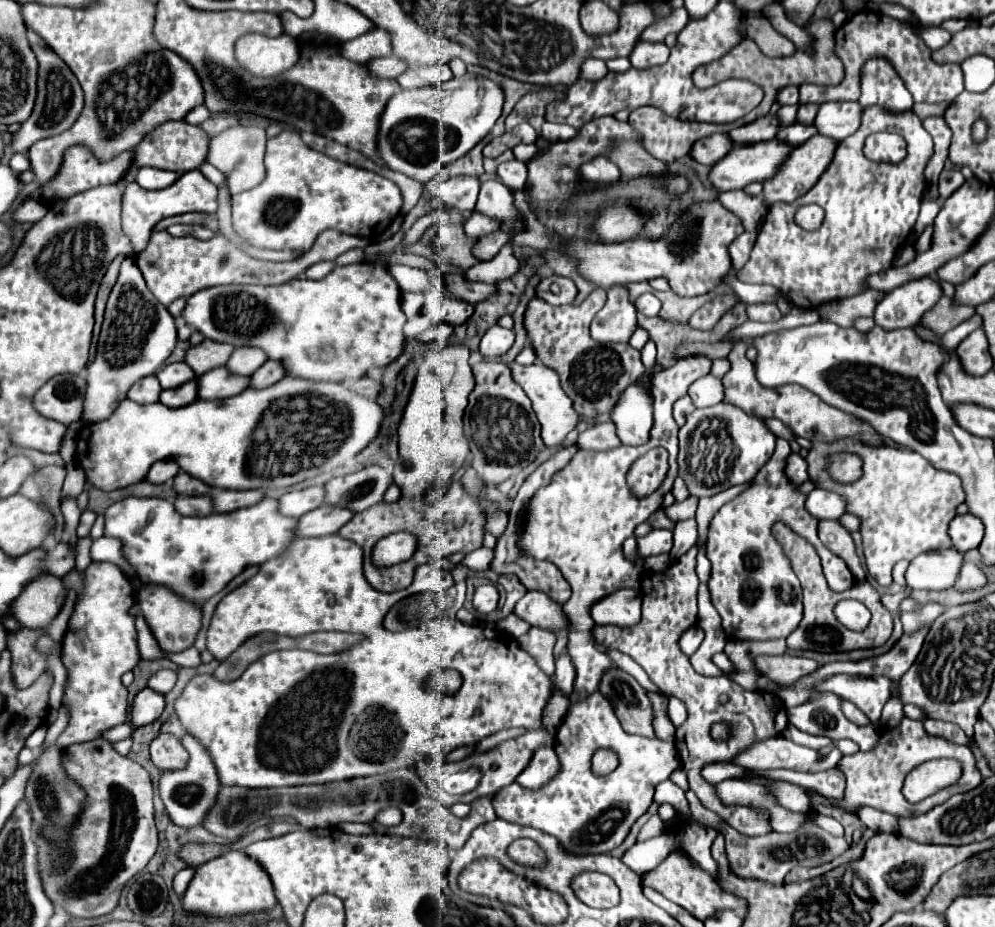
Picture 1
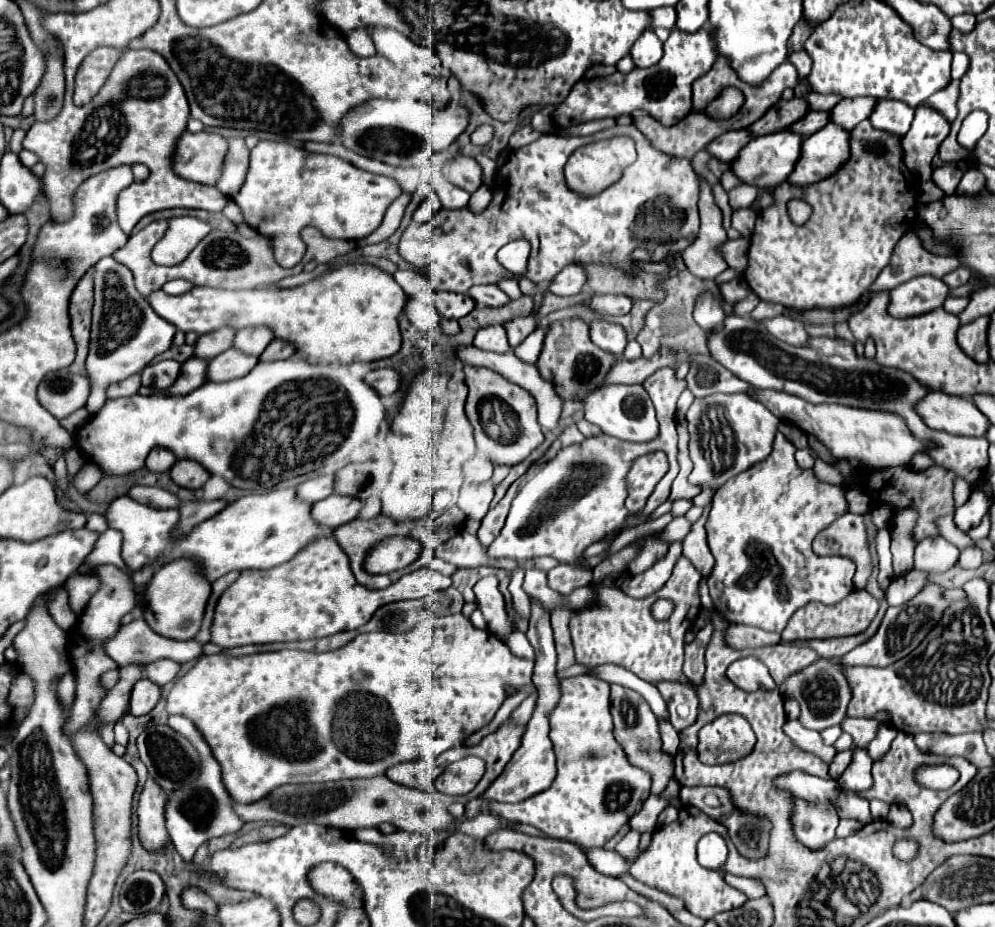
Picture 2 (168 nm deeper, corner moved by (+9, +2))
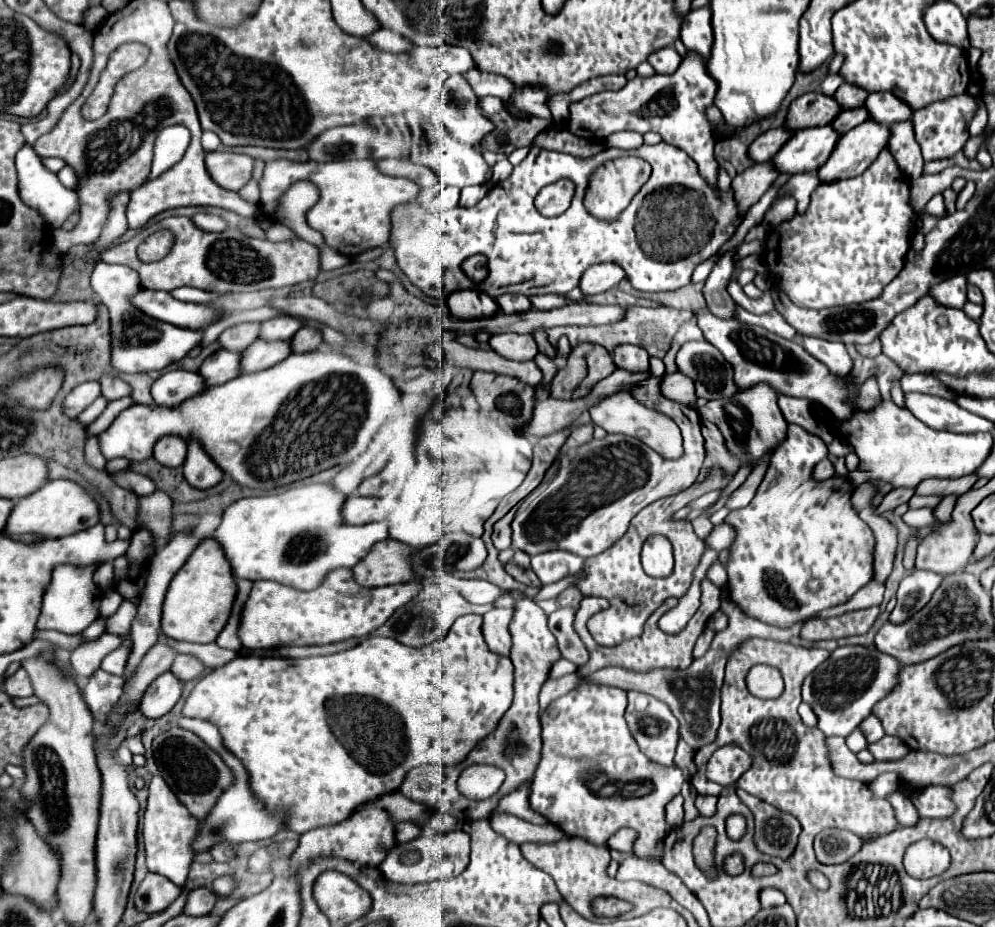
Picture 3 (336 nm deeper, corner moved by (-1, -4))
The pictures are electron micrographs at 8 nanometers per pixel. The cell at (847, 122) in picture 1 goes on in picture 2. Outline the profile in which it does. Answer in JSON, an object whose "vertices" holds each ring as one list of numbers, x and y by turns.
{"vertices":[[853,97,843,99,833,109,833,123,845,125,845,129,853,129,857,123,865,121,877,105,877,97]]}

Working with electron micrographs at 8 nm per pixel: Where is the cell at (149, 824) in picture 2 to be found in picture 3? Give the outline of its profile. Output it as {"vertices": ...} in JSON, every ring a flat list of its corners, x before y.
{"vertices":[[155,775,149,783,149,801,147,811,143,819,143,839,145,839,145,851,147,851,147,867,149,871,155,871,159,875,169,877,179,887,185,883,189,865,193,861,191,841,197,835,199,821,179,803,179,799,173,795,173,791,167,787,161,775]]}

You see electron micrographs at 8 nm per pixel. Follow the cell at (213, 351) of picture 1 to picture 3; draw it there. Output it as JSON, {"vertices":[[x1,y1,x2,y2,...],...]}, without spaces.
{"vertices":[[239,323,239,325,227,327,217,341,223,349,241,353,257,339,257,335,259,335,259,323]]}

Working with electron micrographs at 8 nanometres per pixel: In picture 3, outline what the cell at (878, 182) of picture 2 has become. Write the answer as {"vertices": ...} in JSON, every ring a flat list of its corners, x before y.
{"vertices":[[885,147,865,173,853,179,821,183,811,193,811,203,803,215,795,213,791,219,779,223,779,227,773,227,765,243,765,265,775,283,779,283,779,289,797,307,827,309,865,303,879,297,883,287,899,275,911,247,911,235,917,229,917,213,909,205,909,181,901,179,903,173,891,151]]}

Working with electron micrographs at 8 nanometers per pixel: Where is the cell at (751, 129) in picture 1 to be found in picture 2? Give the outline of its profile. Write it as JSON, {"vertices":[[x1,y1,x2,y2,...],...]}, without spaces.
{"vertices":[[803,97,781,99,759,121,755,121,749,129,751,129,753,135,775,133,775,131,781,131,781,129,791,127,793,123,797,123,807,113,809,113,809,103]]}

